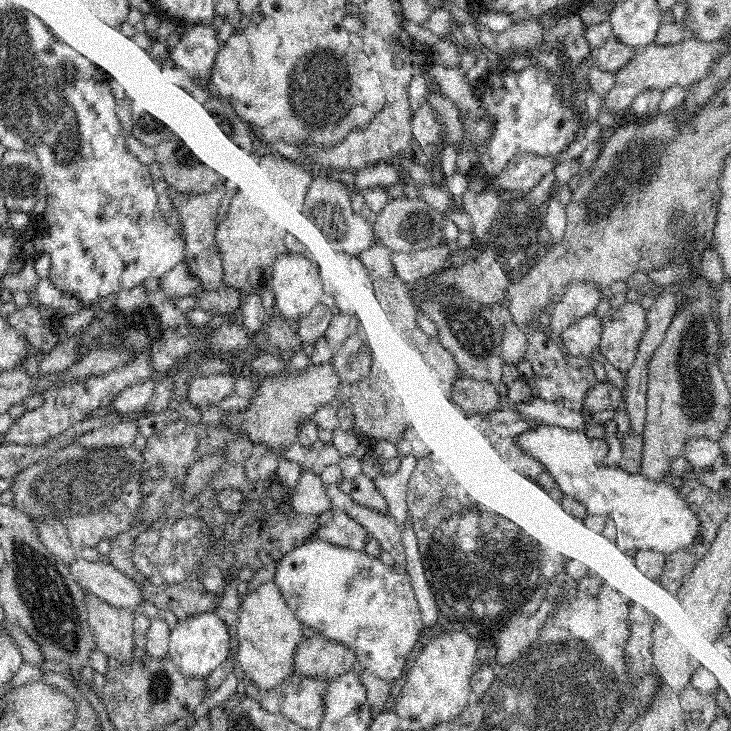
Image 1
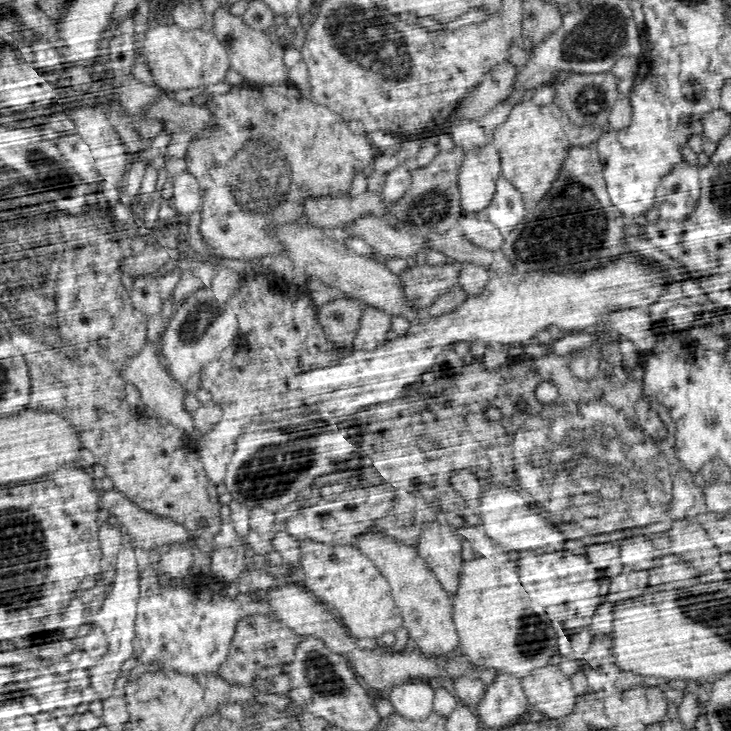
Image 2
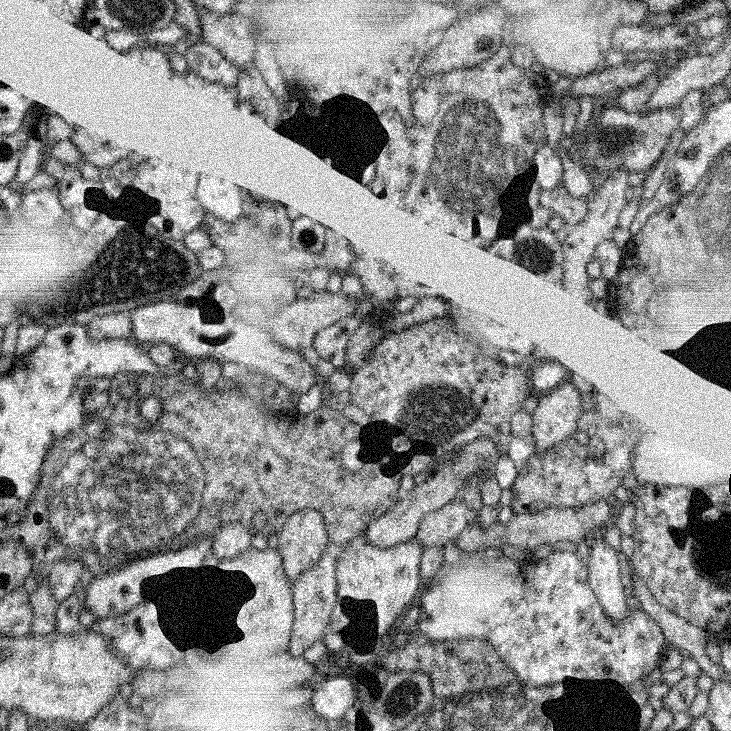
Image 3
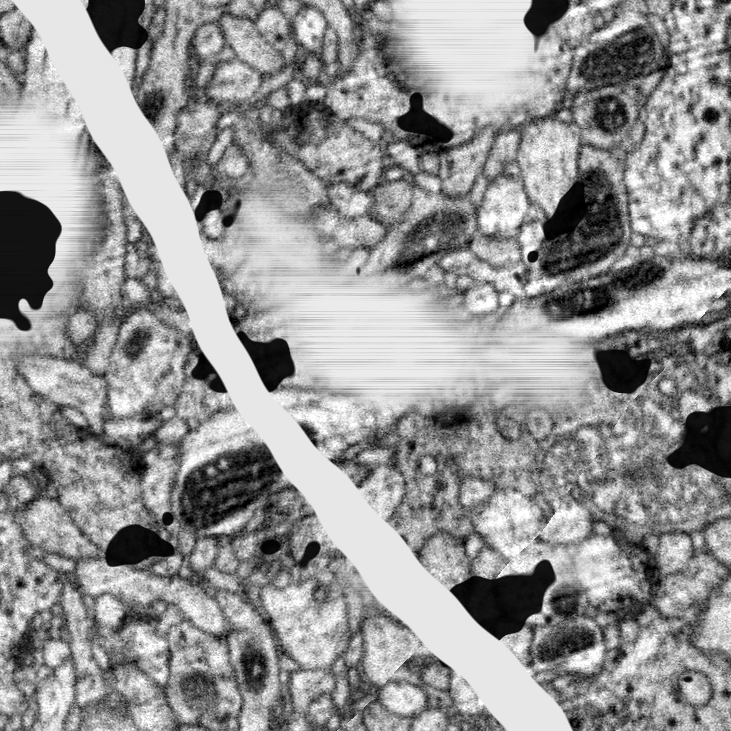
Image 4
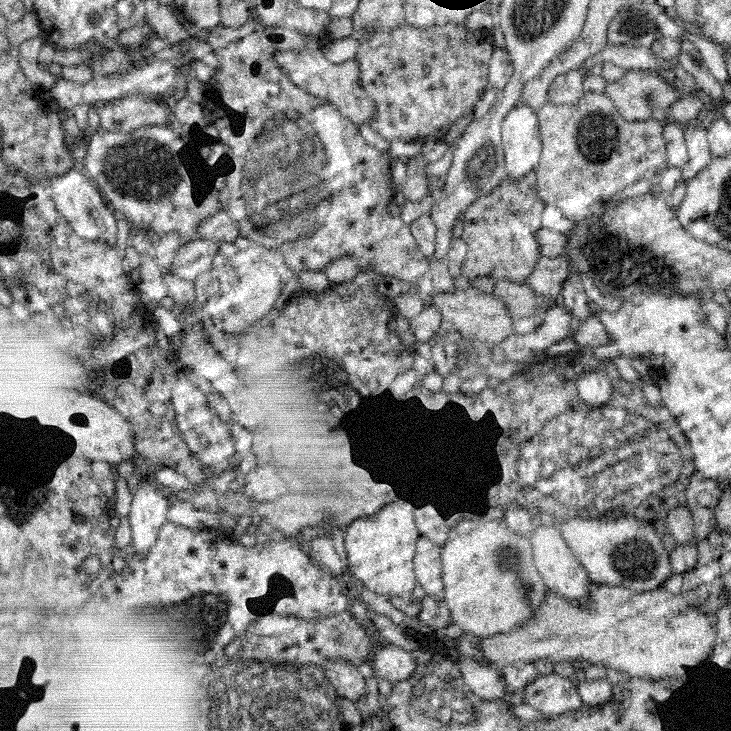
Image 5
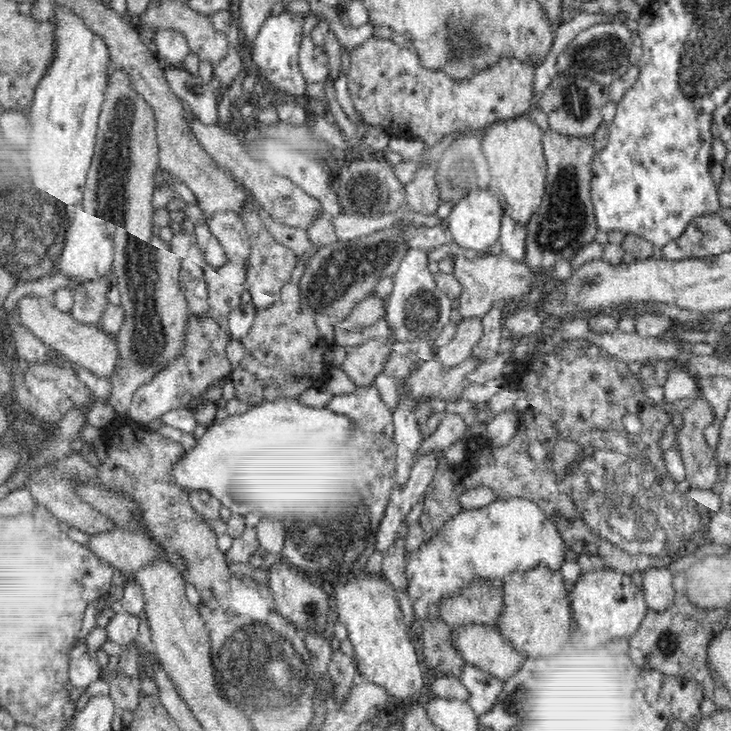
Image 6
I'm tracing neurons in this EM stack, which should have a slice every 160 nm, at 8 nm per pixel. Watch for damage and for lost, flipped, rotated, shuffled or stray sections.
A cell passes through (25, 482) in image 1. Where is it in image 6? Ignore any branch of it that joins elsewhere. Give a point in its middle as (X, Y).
(699, 460)

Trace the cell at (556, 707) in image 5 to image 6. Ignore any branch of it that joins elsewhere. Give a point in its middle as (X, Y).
(484, 689)

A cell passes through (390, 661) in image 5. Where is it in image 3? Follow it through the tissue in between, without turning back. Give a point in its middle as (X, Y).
(332, 698)

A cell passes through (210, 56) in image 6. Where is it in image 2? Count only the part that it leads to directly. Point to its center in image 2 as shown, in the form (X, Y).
(259, 58)

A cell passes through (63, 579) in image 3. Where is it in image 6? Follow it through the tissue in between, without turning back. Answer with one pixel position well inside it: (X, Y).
(658, 587)

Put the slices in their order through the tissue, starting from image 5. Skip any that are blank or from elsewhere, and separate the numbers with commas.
5, 3, 2, 4, 6, 1

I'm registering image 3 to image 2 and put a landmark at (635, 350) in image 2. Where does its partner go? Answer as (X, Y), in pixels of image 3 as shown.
(76, 374)

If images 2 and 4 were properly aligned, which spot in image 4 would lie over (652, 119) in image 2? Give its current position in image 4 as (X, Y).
(678, 130)

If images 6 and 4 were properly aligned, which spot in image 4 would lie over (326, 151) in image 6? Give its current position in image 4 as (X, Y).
(352, 159)

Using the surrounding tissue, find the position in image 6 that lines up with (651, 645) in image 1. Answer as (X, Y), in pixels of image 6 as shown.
(186, 587)

